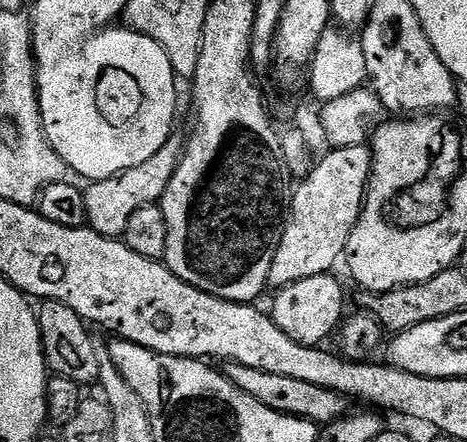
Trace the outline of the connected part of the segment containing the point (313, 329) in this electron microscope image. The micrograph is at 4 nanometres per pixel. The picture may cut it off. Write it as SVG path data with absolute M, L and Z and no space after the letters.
M312 275L312 279L293 281L273 294L274 306L268 309L270 318L292 339L301 345L322 347L330 336L339 332L343 324L342 308L346 305L346 297L342 294L342 285L334 275Z

